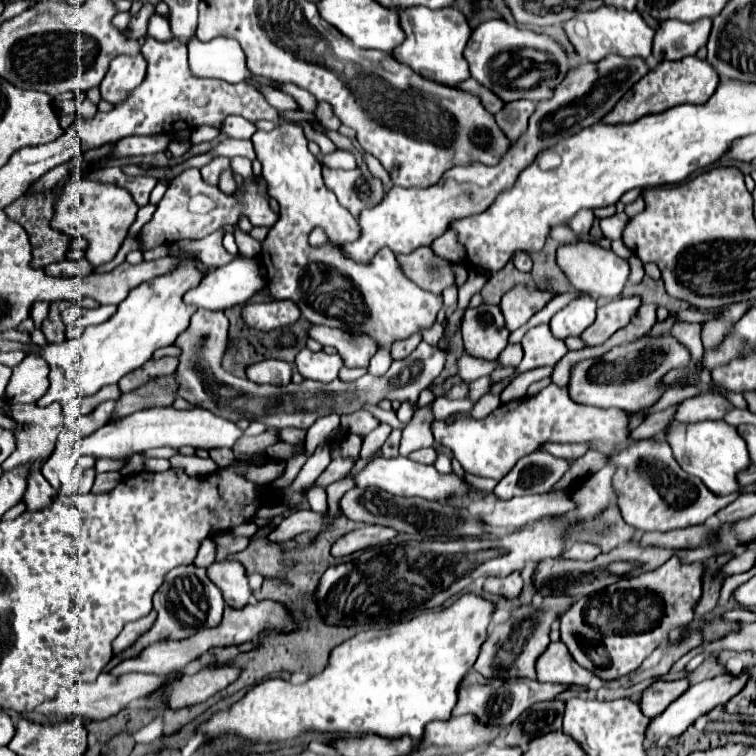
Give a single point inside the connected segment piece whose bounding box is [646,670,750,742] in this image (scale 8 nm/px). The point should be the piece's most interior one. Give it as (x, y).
(701, 698)

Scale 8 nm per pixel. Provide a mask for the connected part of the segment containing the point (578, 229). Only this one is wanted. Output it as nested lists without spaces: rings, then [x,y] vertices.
[[[582,210],[582,212],[578,212],[578,216],[574,216],[570,220],[570,228],[574,230],[574,234],[578,238],[588,238],[592,222],[594,222],[594,212],[592,210]]]

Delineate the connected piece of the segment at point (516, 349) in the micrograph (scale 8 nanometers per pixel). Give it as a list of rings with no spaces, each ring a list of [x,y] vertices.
[[[508,344],[498,358],[498,362],[502,366],[518,366],[520,360],[522,360],[522,346],[520,344]]]

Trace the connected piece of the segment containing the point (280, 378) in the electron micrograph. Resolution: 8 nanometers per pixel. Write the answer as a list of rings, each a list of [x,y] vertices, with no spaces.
[[[264,360],[258,364],[252,364],[246,370],[248,378],[258,384],[278,384],[286,386],[292,380],[292,368],[284,360]]]

